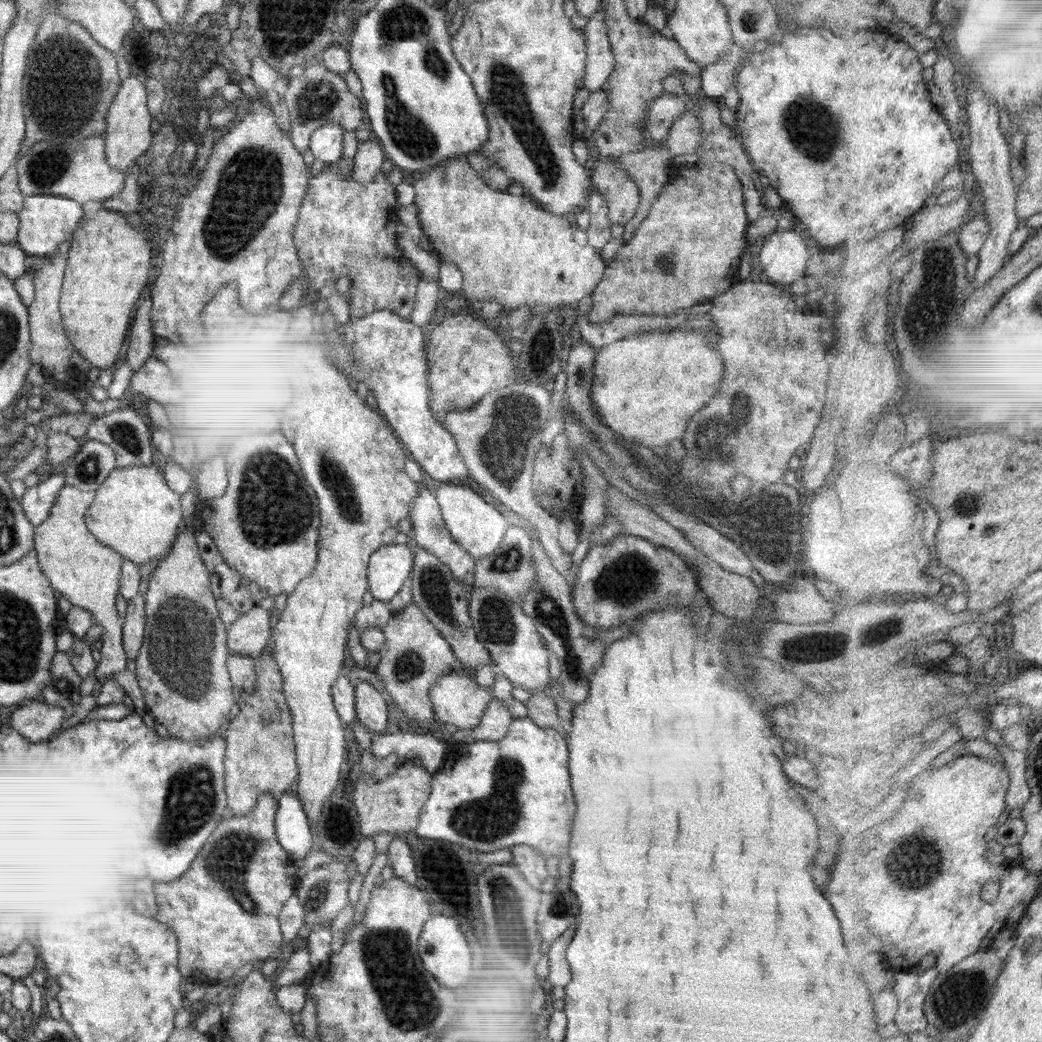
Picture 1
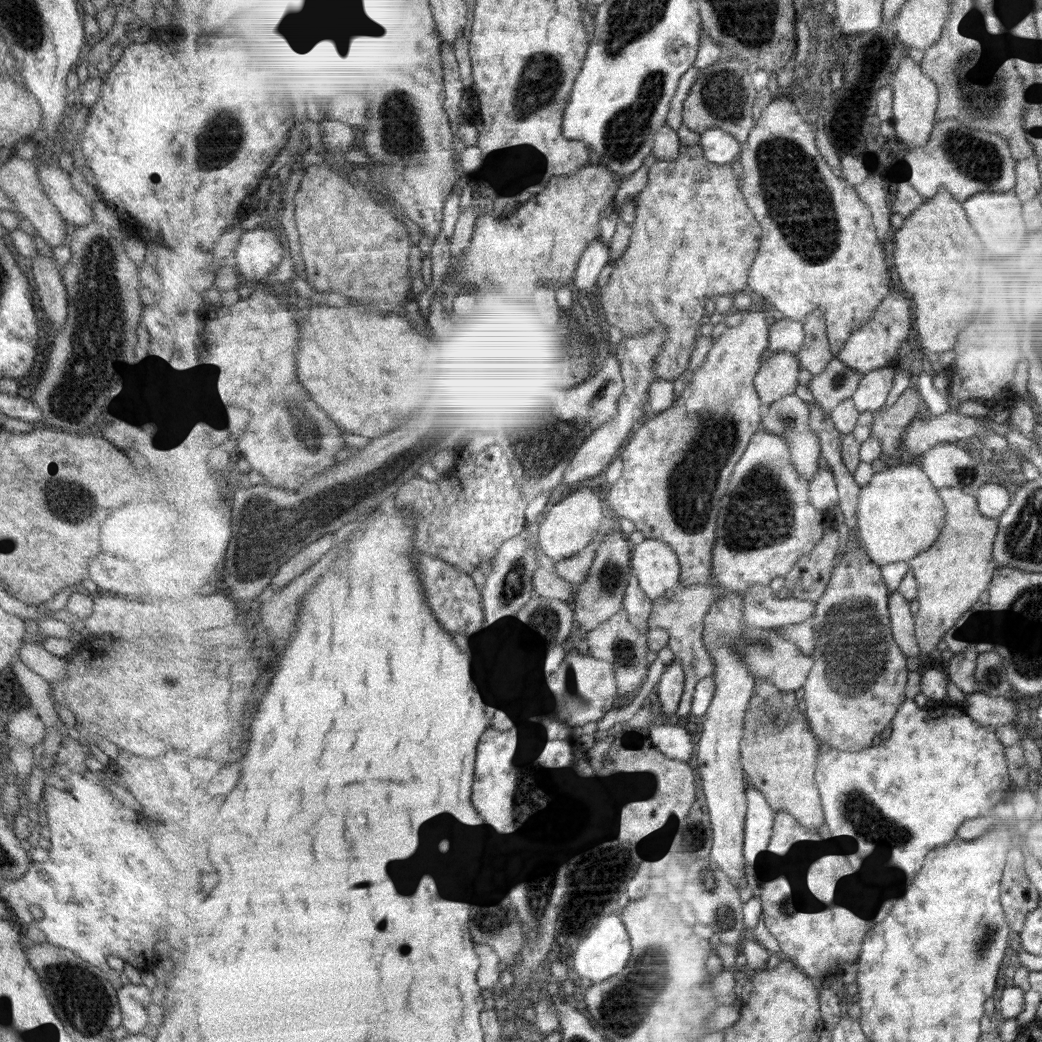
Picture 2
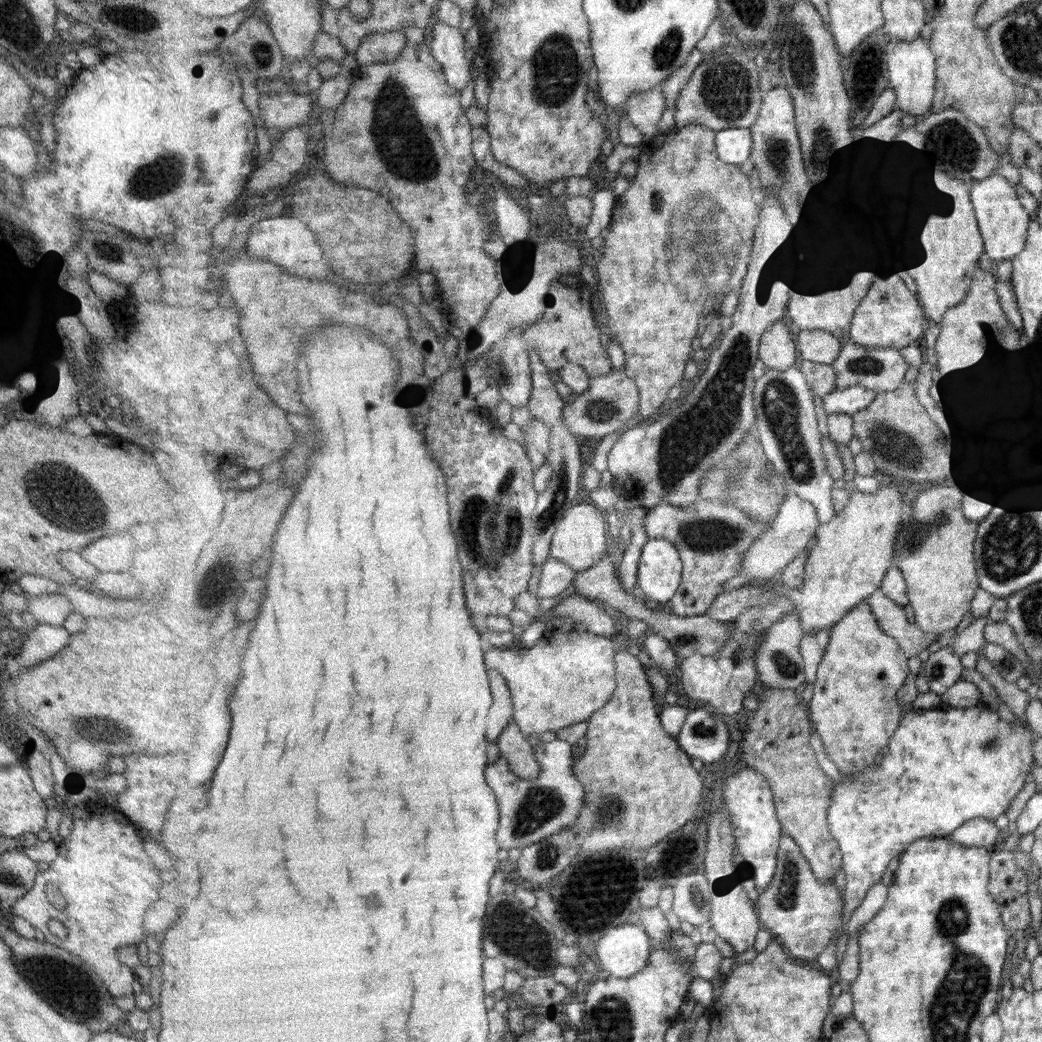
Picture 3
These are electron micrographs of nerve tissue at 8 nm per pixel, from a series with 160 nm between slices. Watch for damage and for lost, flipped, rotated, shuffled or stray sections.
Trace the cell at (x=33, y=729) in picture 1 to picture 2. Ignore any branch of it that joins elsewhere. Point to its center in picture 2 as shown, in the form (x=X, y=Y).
(x=993, y=712)

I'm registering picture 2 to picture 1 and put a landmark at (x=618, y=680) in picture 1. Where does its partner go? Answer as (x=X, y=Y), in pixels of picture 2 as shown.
(x=423, y=680)

